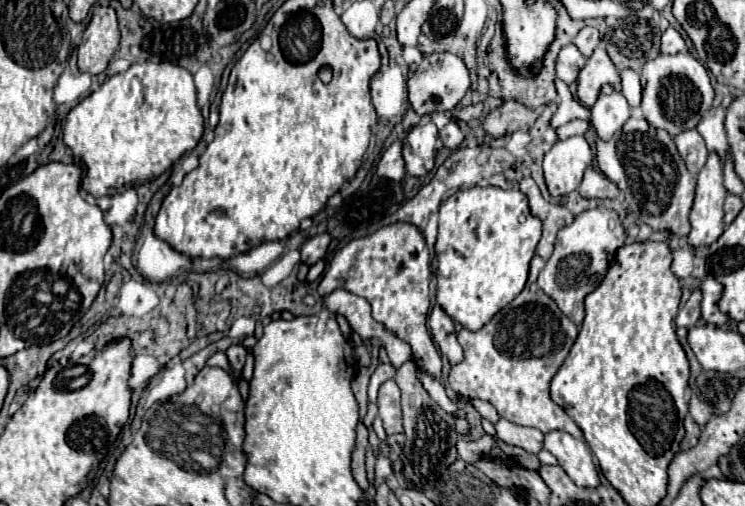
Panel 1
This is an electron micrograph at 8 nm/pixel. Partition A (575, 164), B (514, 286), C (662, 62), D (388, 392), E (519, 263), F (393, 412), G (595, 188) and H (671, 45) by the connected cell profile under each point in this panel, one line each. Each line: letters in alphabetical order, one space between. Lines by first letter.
A
B E
C
D F
G
H

